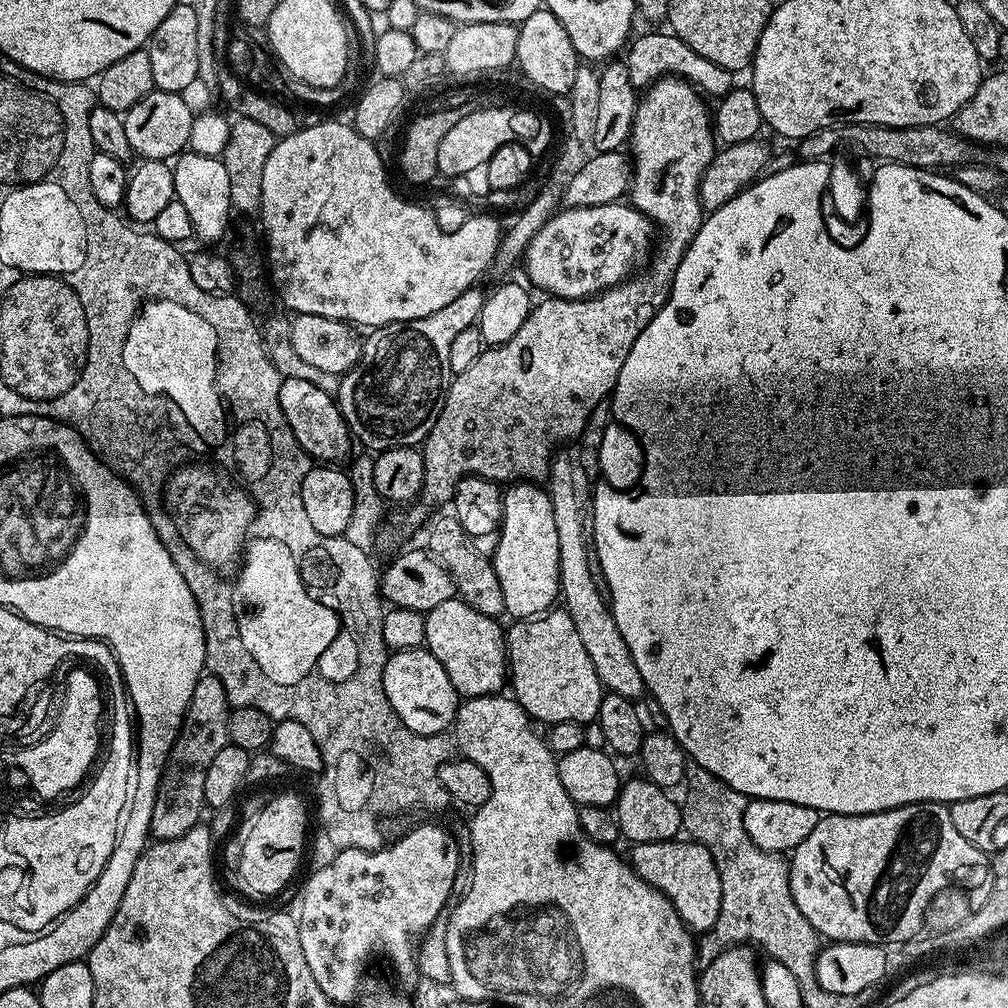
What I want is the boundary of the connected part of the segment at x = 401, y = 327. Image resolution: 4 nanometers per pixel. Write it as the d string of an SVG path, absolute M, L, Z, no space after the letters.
M476 286L468 288L458 294L450 306L442 306L442 310L426 314L426 318L384 324L367 333L368 341L363 341L360 360L339 377L340 388L334 399L348 423L349 433L355 439L357 436L366 447L373 448L373 453L379 454L388 448L415 448L423 445L426 437L434 430L434 422L438 422L438 412L444 409L448 387L454 379L450 370L450 345L461 330L473 327L480 319L485 293L478 289Z

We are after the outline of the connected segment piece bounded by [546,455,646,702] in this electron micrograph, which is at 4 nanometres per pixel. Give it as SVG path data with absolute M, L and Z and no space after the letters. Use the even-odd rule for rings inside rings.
M557 455L553 459L546 477L546 491L550 502L554 506L554 526L558 526L558 570L560 571L560 594L564 611L570 614L574 621L574 627L578 630L578 635L582 641L582 646L586 646L586 654L590 654L590 662L594 662L594 670L598 670L598 678L605 689L614 694L622 694L626 699L633 702L639 701L640 695L645 695L646 689L642 674L638 674L638 666L634 666L634 654L630 654L630 646L626 646L626 638L618 630L618 622L614 622L612 609L601 585L594 582L594 577L590 574L590 566L587 564L587 550L590 547L590 536L586 531L586 516L580 513L580 496L576 493L576 476L574 464L566 457Z

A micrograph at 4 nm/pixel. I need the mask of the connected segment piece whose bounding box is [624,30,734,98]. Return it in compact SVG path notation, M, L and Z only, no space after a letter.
M650 31L652 32L633 37L626 50L628 54L624 57L627 74L630 75L630 82L636 89L647 89L654 81L664 79L665 76L677 76L684 79L695 85L703 95L710 98L724 96L734 87L734 74L732 72L725 70L724 67L715 66L709 59L702 58L697 51L691 50L686 42L682 42L671 32Z

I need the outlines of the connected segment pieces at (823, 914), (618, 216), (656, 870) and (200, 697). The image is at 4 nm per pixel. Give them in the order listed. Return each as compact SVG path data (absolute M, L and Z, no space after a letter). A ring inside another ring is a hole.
M925 802L922 804L903 804L897 808L888 808L884 812L863 812L861 816L846 816L843 814L821 815L818 826L804 841L790 854L788 860L788 873L790 874L790 894L794 894L794 902L798 910L802 910L802 918L814 926L814 930L825 941L841 944L842 942L858 942L859 944L888 944L907 945L921 935L920 927L924 924L924 915L927 917L931 909L931 900L939 892L948 891L952 885L967 886L989 883L990 856L989 853L978 850L978 846L970 846L954 822L950 819L950 807L944 802Z
M631 203L565 207L534 234L522 257L522 268L524 266L529 278L549 297L585 300L629 279L649 259L653 244L652 221Z
M677 838L632 844L630 850L633 870L672 903L688 929L696 934L712 929L714 922L718 922L718 910L722 910L722 878L718 878L718 866L714 866L714 858L706 846L691 838Z
M211 674L201 676L190 694L190 706L184 711L184 721L178 738L164 764L162 778L158 782L158 794L154 798L154 814L150 818L150 836L153 841L182 838L186 830L201 823L203 812L206 812L204 795L206 794L206 770L214 762L218 750L228 743L228 716L230 705L228 695Z

